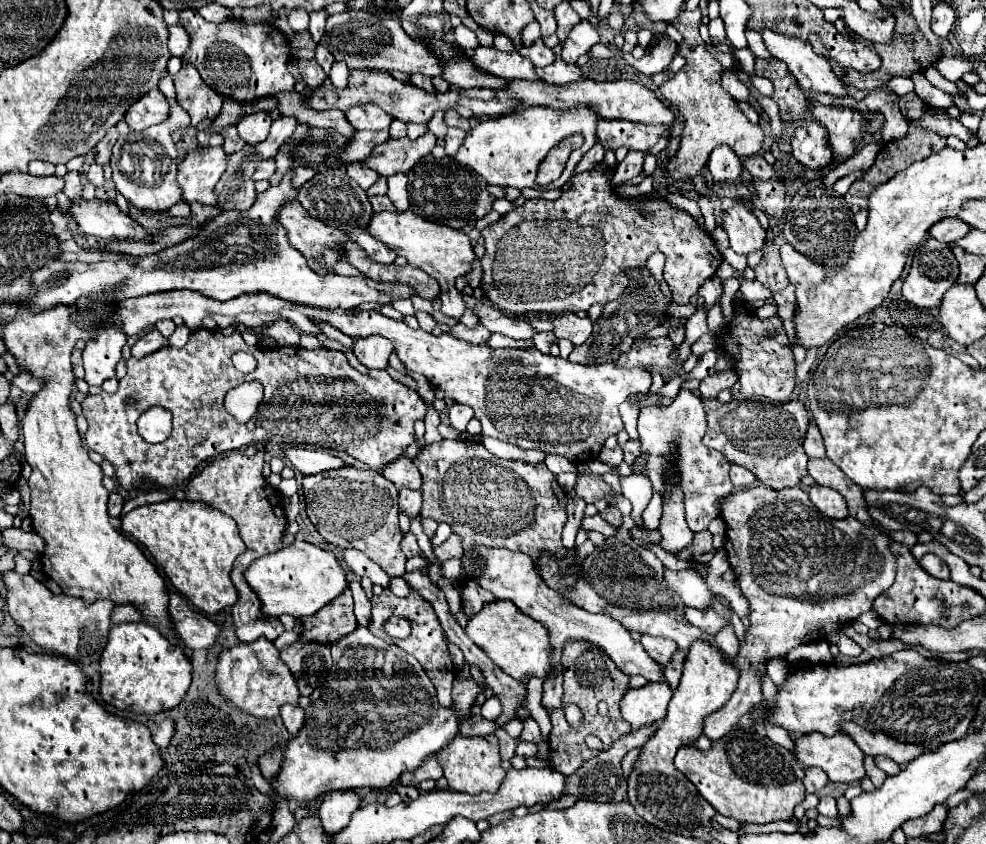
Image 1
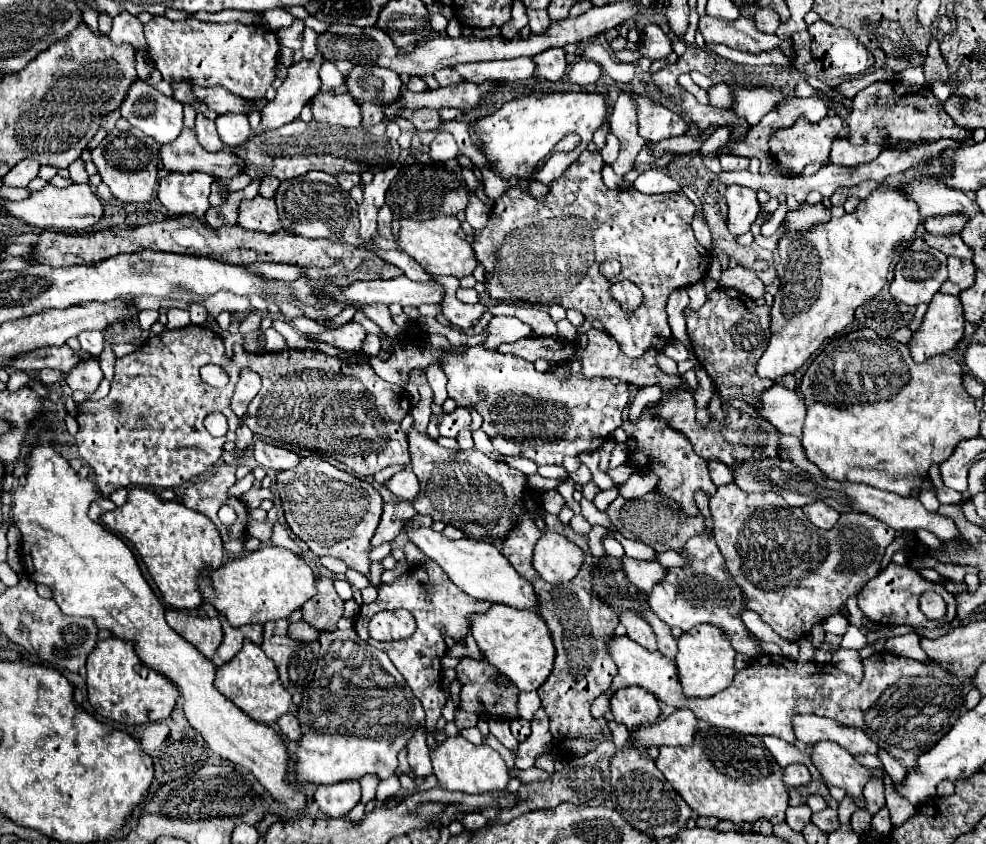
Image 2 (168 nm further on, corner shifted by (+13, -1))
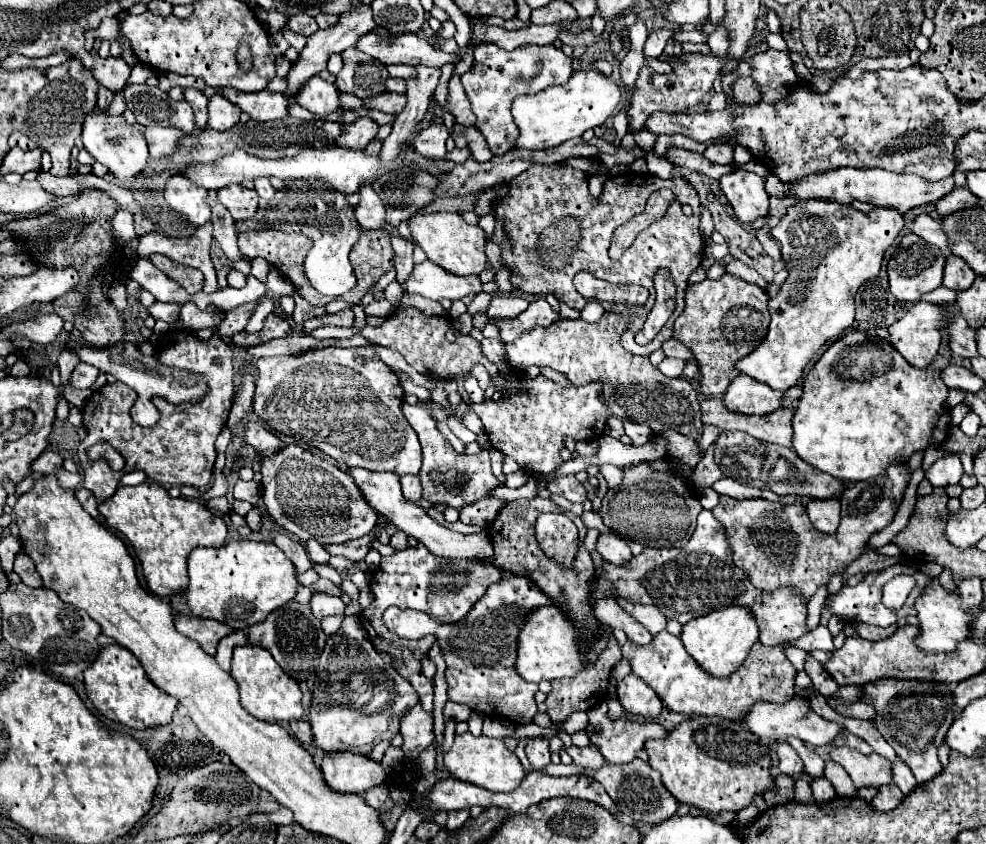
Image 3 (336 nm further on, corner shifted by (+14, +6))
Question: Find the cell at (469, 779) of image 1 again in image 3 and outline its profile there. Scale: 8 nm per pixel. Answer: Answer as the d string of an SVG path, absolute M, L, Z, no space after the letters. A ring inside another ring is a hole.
M471 733L455 737L453 747L445 753L445 767L453 777L485 787L489 791L513 791L525 777L523 765L519 763L517 755L505 747L503 739L491 739L485 735L473 737Z

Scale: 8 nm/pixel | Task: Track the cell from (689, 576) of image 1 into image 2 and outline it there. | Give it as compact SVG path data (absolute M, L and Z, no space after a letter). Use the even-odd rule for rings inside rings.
M622 556L622 562L624 562L624 572L628 580L646 592L650 592L650 588L654 588L658 582L666 580L668 576L666 568L658 562L642 562L628 556Z

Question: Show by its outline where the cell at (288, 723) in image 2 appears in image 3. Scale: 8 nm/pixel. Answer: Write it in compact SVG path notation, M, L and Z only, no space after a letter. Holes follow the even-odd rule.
M291 721L291 733L295 739L303 743L303 747L313 745L313 731L307 721Z

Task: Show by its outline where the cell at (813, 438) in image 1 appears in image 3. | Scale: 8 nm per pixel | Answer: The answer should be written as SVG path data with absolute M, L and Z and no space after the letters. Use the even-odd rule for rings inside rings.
M739 375L725 391L723 405L731 413L765 415L781 407L781 397L783 393L769 389L769 385L759 385L759 381Z

